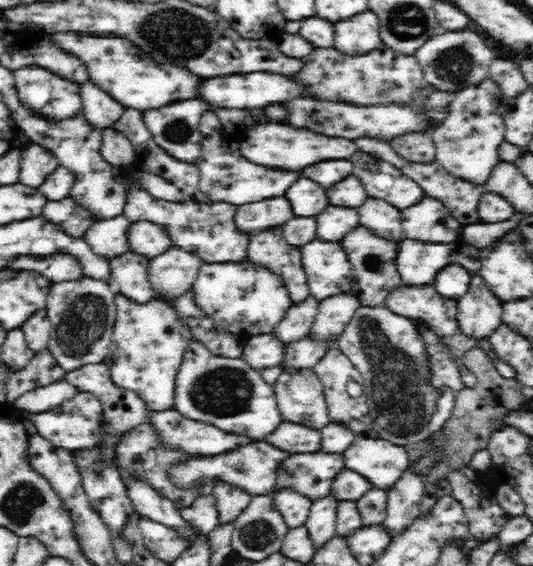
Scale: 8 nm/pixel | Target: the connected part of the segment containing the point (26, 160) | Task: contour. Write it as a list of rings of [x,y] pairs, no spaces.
[[[30,143],[21,148],[20,180],[26,186],[39,188],[48,174],[60,165],[60,161],[44,146]]]

